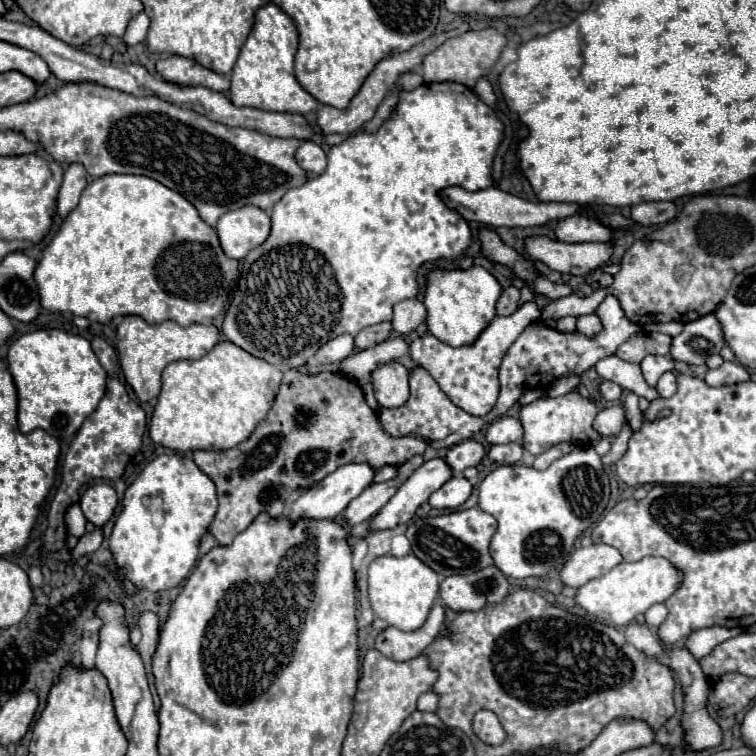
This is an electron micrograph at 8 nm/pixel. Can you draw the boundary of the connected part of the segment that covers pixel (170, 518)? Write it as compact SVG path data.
M164 453L150 461L132 481L122 505L122 513L110 535L110 551L124 577L134 583L134 587L154 593L180 585L196 565L200 539L218 509L212 479L204 475L188 455Z

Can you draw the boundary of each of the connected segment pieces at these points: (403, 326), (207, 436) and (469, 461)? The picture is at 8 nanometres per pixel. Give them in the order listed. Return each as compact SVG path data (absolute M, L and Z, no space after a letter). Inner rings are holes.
M406 299L394 307L392 327L402 335L414 331L424 321L426 321L426 307L420 299Z
M220 341L208 355L196 361L174 361L162 373L162 393L152 413L150 421L150 437L154 443L160 443L168 449L176 449L180 453L208 449L208 451L224 451L234 445L246 441L256 425L270 411L274 397L278 393L282 381L282 371L276 365L270 365L258 357L252 357L238 345L230 341Z
M466 439L454 447L448 449L446 453L446 465L454 469L454 475L460 475L466 467L476 467L482 457L484 457L484 447L472 439Z

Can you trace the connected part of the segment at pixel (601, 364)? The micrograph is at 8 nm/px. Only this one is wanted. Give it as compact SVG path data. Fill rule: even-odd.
M610 355L610 357L604 357L604 359L598 361L598 363L594 365L594 369L598 371L598 375L600 375L602 379L614 381L614 383L618 383L622 389L634 391L636 395L646 397L648 401L652 401L652 399L658 397L656 389L650 389L648 383L644 381L642 371L640 371L640 365L636 365L636 363L628 363L628 361L618 359L616 355Z

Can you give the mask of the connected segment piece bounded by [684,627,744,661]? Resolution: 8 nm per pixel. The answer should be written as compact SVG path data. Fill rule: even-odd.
M708 627L708 629L698 629L694 633L690 633L690 637L686 637L684 647L692 653L692 657L696 661L700 661L702 657L706 657L716 645L720 645L722 641L736 637L738 633L742 633L744 629L728 629L728 627Z

